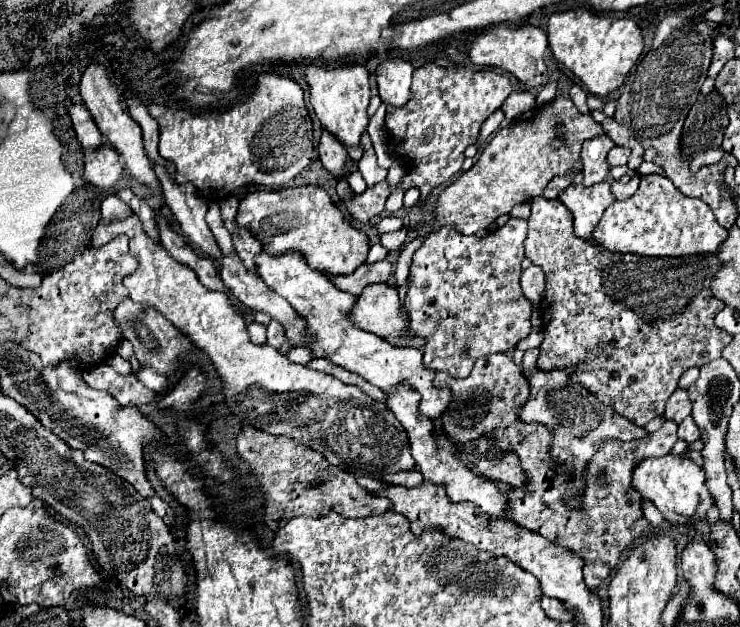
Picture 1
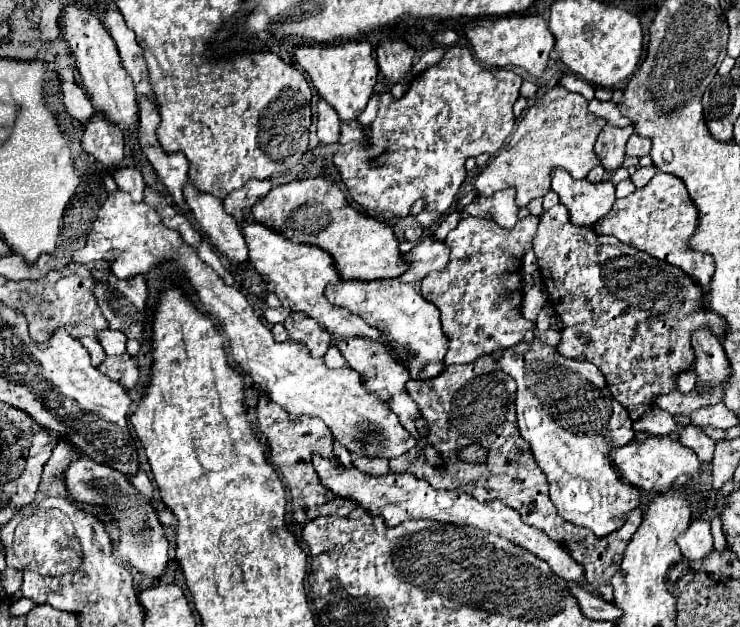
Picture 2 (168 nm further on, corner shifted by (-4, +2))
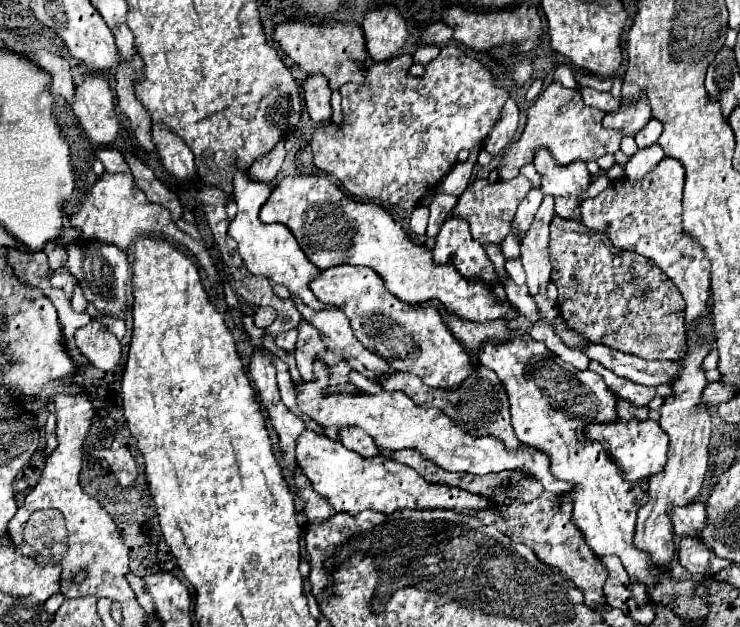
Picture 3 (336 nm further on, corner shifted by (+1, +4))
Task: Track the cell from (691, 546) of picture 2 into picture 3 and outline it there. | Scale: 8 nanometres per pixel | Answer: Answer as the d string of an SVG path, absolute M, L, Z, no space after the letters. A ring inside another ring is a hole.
M691 503L689 507L675 507L671 511L671 519L673 519L673 527L675 527L677 537L699 539L703 527L707 525L705 505Z

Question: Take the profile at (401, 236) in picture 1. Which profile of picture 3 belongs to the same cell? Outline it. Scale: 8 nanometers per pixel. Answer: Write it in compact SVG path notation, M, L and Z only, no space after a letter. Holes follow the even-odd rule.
M415 207L413 215L411 215L411 221L409 221L409 229L417 235L425 235L427 219L429 219L429 209L427 207Z

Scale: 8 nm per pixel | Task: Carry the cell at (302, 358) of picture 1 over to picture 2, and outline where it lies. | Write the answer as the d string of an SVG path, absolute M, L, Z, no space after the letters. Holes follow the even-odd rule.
M332 345L330 349L328 349L328 353L324 355L324 361L326 361L326 365L328 367L344 367L346 365L346 359L342 357L342 353Z

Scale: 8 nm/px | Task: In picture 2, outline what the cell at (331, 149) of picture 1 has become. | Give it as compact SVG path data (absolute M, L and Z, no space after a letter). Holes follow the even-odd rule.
M322 99L318 103L318 131L316 133L318 133L318 139L324 145L332 145L340 137L338 113L326 101L322 101Z

